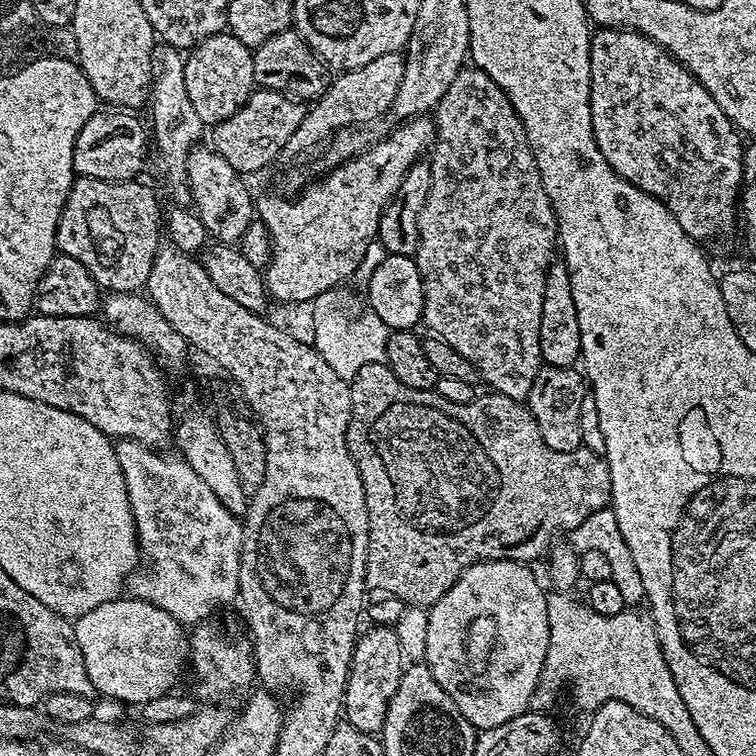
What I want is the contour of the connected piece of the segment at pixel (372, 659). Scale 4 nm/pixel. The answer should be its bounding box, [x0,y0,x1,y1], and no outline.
[342,626,406,734]

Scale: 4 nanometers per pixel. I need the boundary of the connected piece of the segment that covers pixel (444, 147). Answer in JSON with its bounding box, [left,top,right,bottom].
[414,66,558,402]

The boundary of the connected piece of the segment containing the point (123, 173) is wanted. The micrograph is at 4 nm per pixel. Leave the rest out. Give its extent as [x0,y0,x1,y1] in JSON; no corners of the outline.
[72,110,150,180]

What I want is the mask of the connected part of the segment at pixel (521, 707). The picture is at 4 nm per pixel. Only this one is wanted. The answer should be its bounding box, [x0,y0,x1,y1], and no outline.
[423,560,550,730]

